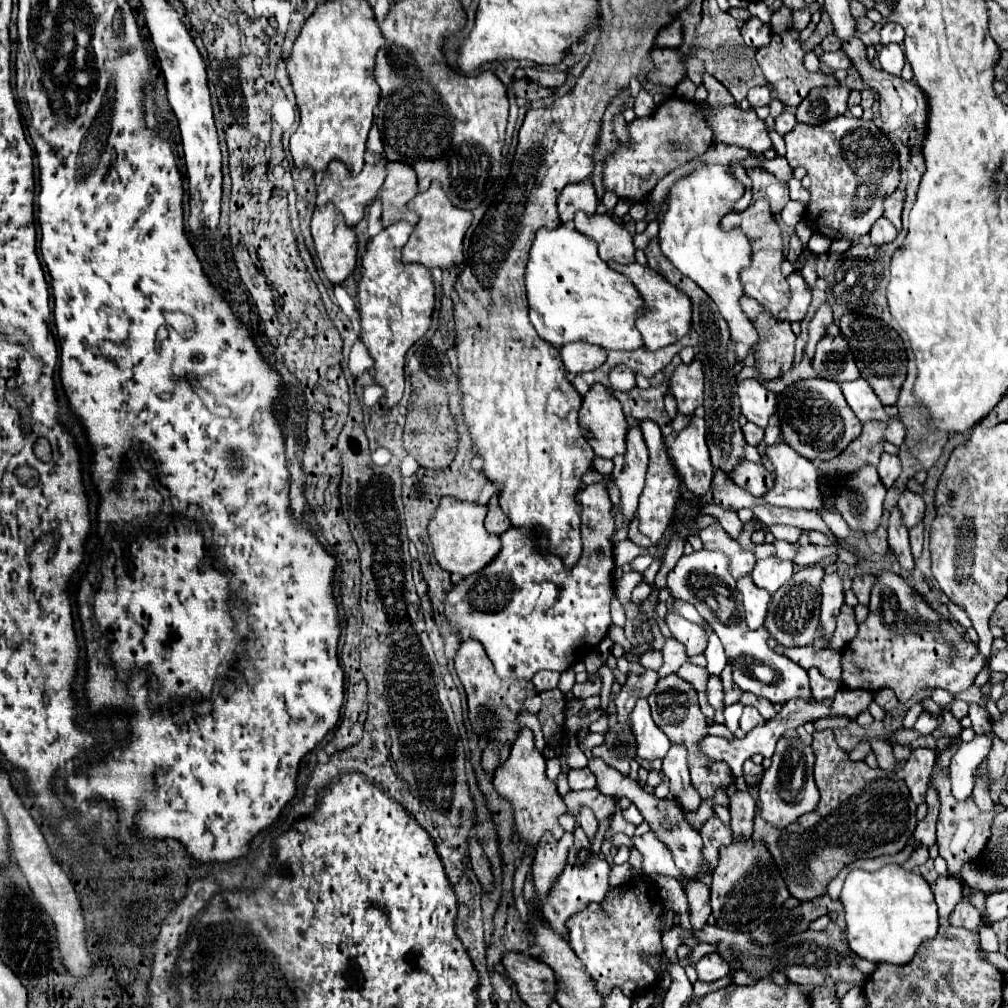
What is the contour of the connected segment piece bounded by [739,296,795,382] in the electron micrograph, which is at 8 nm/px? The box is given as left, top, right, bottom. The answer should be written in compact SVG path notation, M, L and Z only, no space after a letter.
M743 296L739 304L759 332L759 344L755 346L755 368L759 370L761 380L767 382L783 376L791 368L795 356L795 334L791 324L775 320L753 298Z

